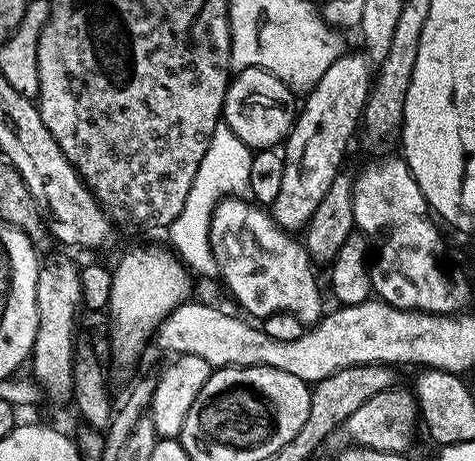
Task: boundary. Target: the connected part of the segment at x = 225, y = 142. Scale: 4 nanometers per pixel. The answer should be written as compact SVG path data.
M219 124L216 132L212 132L212 140L208 140L208 152L204 152L200 168L196 168L196 180L192 180L188 200L184 200L180 216L176 216L176 220L172 220L168 227L169 245L173 253L182 259L183 266L191 275L199 274L202 278L212 280L218 278L216 256L212 256L210 247L210 217L222 199L242 196L249 191L252 160L253 153L246 147L244 140L240 140L240 136L232 132L232 128Z

